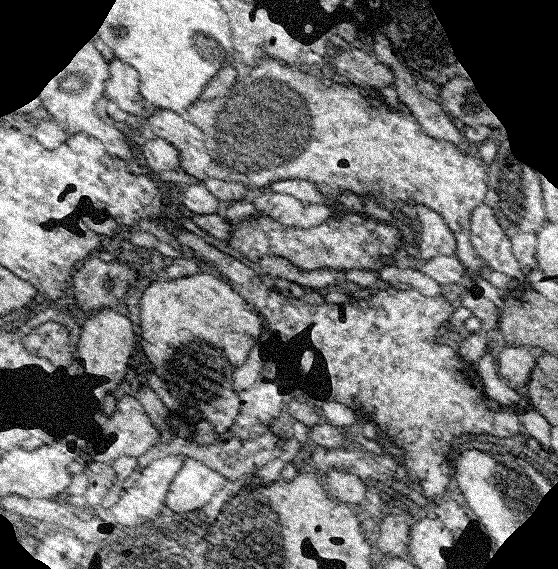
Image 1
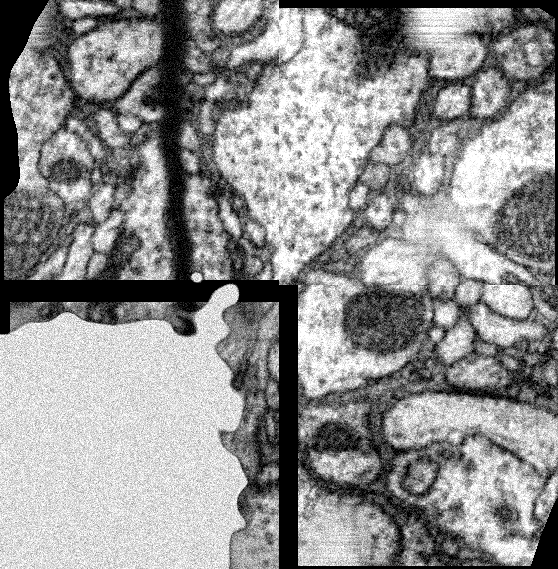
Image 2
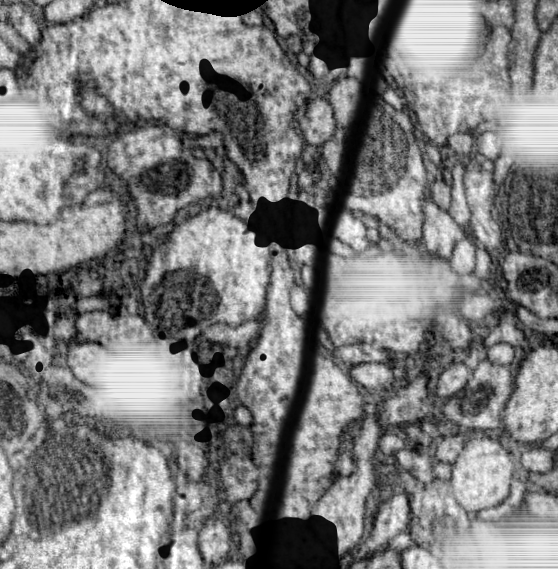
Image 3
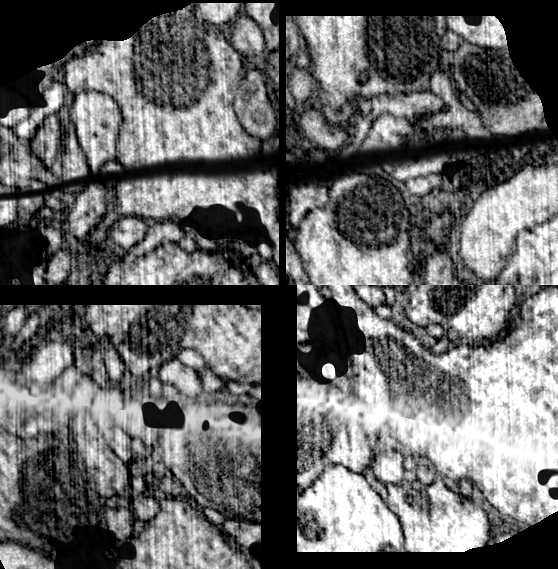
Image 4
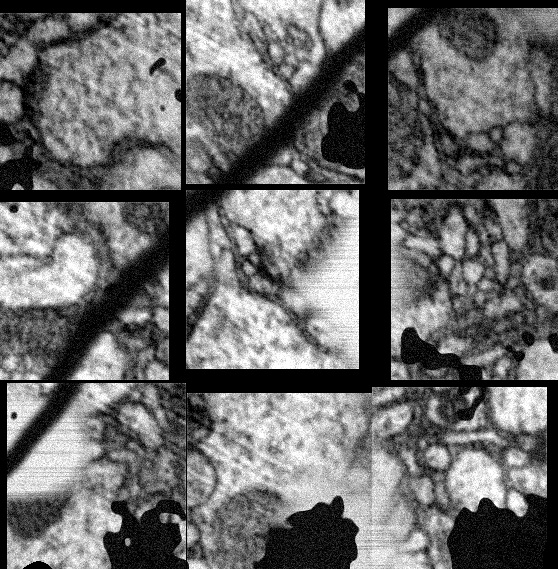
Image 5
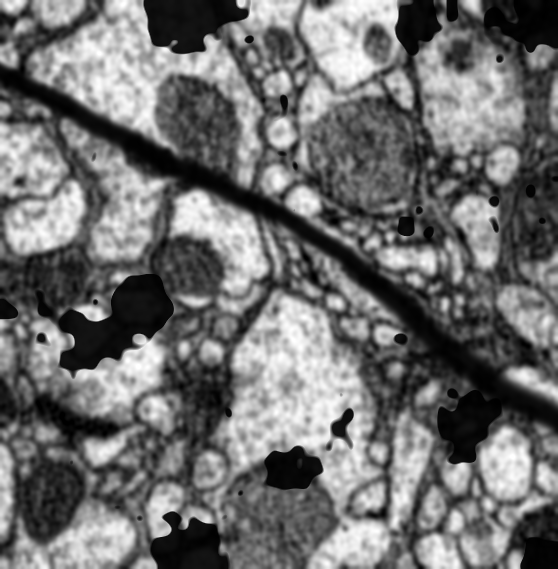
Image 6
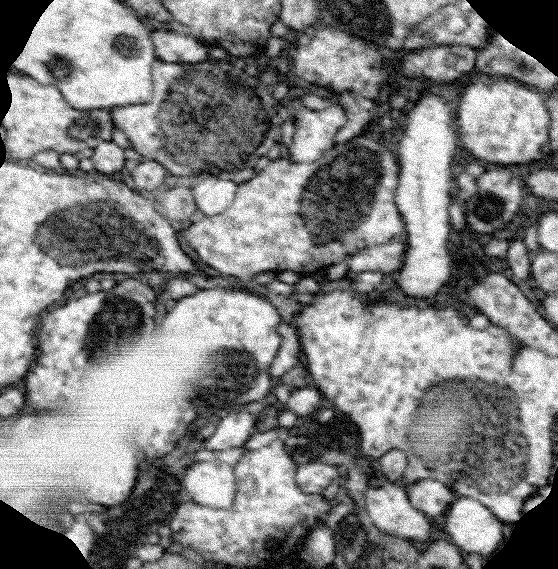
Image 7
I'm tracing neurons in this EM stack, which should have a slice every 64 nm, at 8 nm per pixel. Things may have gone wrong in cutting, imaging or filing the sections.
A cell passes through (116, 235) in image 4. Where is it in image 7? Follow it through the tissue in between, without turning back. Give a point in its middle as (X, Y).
(387, 258)

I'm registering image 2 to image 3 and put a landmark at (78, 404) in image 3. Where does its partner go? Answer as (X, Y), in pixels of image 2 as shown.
(515, 279)

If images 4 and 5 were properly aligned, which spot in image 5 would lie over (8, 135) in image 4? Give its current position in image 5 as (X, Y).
(427, 545)

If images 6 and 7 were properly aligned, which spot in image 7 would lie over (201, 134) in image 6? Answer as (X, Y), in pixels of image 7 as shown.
(101, 238)

